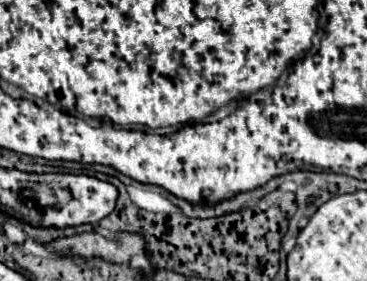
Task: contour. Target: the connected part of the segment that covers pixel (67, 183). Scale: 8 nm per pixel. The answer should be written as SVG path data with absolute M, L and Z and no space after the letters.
M52 175L52 179L56 177L58 185L62 189L66 189L70 193L70 201L66 205L62 205L60 209L42 209L44 211L44 219L40 225L44 227L70 227L70 225L82 225L82 223L98 223L100 219L104 219L106 215L110 215L116 207L118 201L118 189L108 183L108 181L100 181L98 177L90 177L90 175Z

